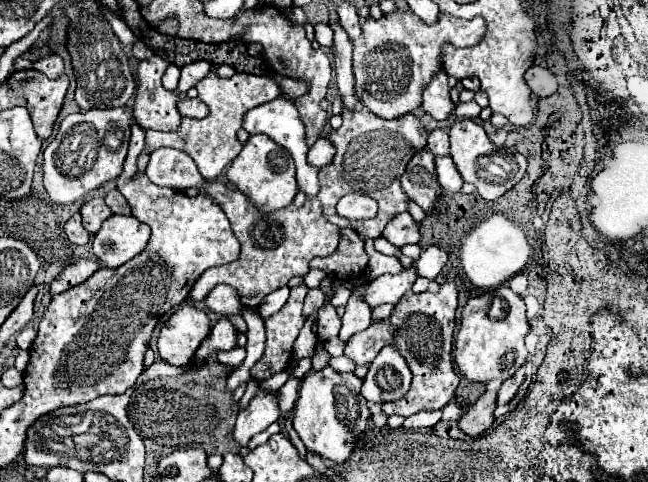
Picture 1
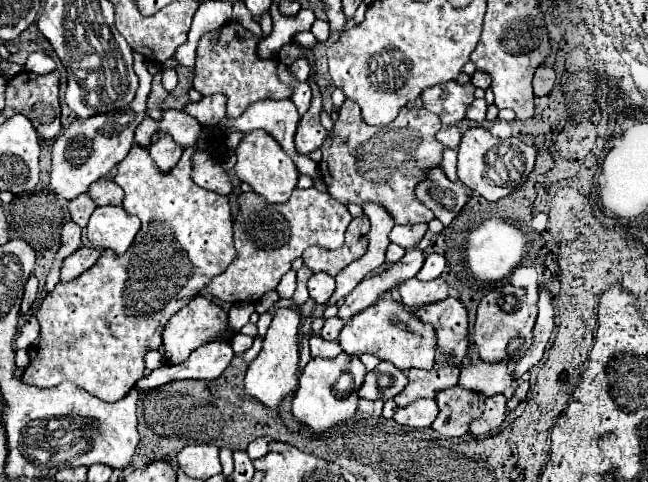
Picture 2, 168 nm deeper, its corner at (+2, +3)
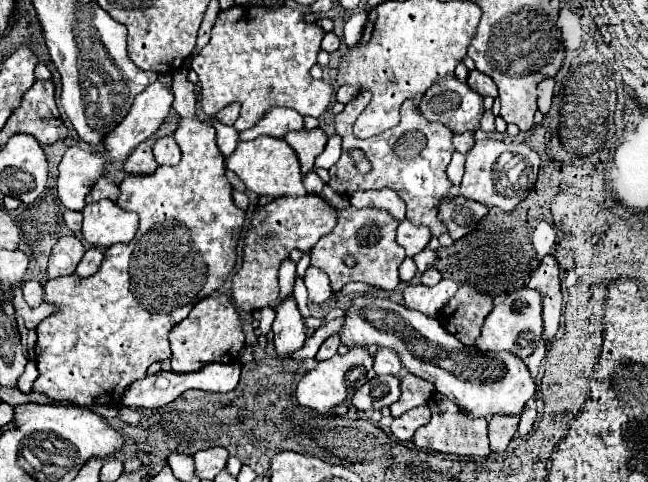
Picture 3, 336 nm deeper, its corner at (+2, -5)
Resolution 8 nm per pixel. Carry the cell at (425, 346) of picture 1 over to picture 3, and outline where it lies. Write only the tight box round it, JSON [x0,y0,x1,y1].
[390,374,434,418]

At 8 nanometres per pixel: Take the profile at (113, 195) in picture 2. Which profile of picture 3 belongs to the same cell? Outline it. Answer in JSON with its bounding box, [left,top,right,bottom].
[86,176,120,204]

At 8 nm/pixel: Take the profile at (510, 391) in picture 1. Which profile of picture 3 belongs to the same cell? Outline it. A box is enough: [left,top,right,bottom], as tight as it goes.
[528,254,562,340]

